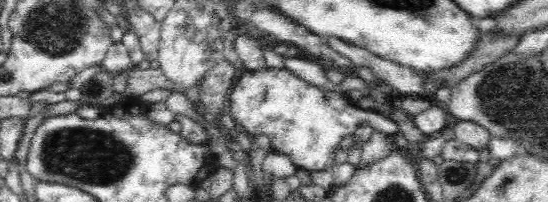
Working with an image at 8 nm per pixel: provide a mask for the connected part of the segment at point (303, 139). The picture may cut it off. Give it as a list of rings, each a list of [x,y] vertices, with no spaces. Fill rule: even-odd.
[[[261,65],[259,69],[244,69],[233,87],[231,93],[231,115],[237,123],[237,129],[246,131],[254,142],[263,134],[270,140],[273,153],[287,155],[297,168],[307,172],[330,170],[334,165],[333,157],[339,141],[347,135],[353,136],[355,130],[363,124],[373,128],[373,131],[383,132],[386,136],[397,133],[398,125],[375,110],[364,110],[357,106],[345,93],[325,90],[315,87],[303,79],[299,79],[286,68],[279,69]]]

